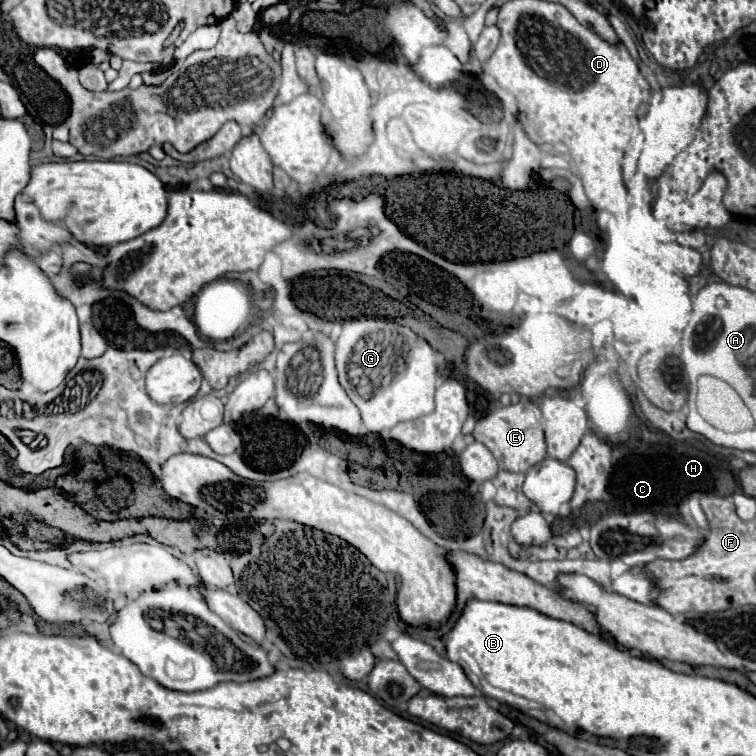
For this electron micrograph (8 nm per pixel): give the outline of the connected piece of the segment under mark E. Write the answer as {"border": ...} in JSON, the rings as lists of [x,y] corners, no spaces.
{"border":[[[529,400],[501,406],[485,418],[477,420],[473,436],[477,442],[485,444],[491,450],[491,454],[499,462],[499,468],[507,472],[527,472],[529,468],[533,468],[533,464],[539,464],[547,456],[541,428],[541,410]]]}

